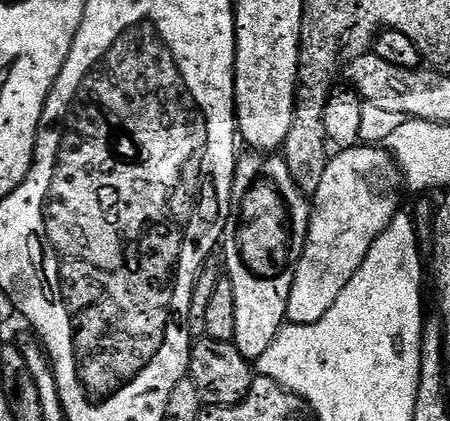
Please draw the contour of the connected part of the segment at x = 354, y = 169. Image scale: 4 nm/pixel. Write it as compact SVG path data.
M358 146L328 159L324 177L313 189L311 225L307 228L307 240L303 244L299 263L293 269L295 277L287 299L287 320L290 323L317 322L331 309L333 302L337 302L341 290L345 290L353 274L357 274L361 262L365 262L375 239L390 226L394 216L400 215L399 188L401 173L386 147Z

